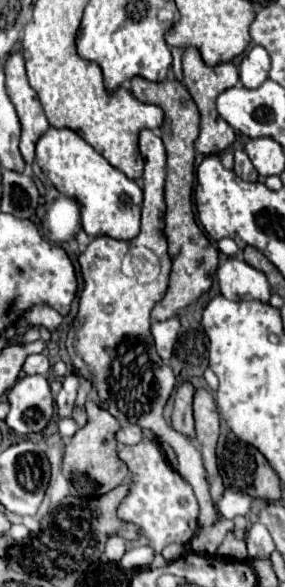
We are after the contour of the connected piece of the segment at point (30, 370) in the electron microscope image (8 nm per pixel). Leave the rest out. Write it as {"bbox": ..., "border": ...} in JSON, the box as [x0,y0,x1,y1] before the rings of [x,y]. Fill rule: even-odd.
{"bbox":[22,354,50,374],"border":[[[30,354],[22,366],[22,370],[26,374],[48,374],[50,370],[50,362],[44,354]]]}

